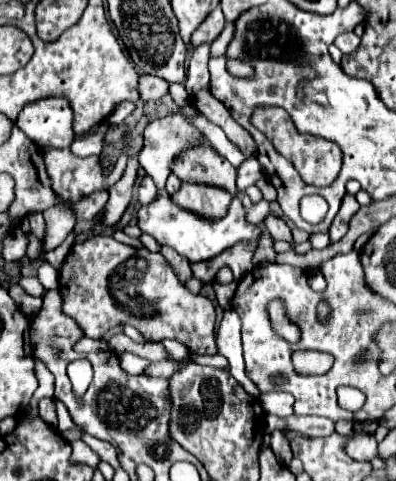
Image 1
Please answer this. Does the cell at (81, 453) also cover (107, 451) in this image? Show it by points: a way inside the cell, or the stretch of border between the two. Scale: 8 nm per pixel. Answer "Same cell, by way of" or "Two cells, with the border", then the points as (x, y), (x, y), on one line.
Two cells, with the border (81, 440), (84, 443), (87, 443), (101, 457), (101, 460)

